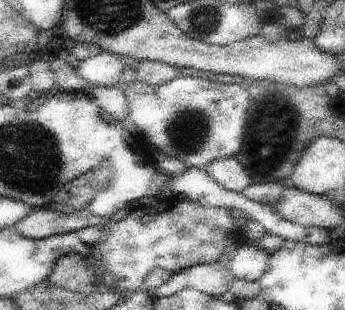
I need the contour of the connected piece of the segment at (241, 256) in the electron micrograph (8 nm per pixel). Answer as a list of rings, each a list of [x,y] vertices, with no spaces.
[[[247,243],[231,258],[235,278],[259,281],[270,266],[271,254],[260,244]]]

